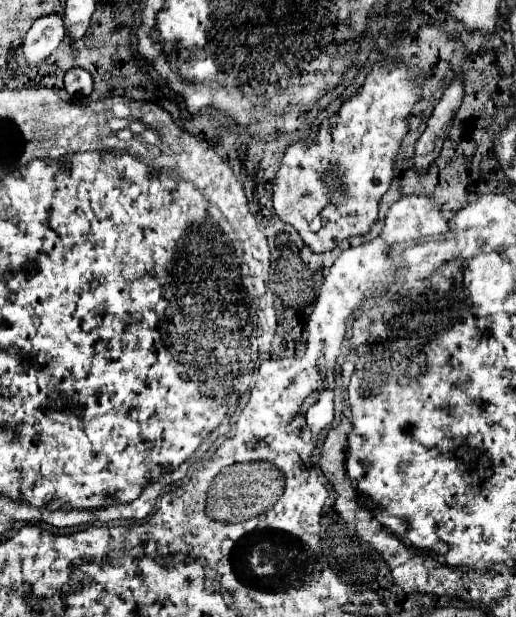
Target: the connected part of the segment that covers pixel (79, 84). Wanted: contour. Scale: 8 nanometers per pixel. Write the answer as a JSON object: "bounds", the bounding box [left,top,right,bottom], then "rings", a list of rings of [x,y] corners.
{"bounds":[64,67,92,97],"rings":[[[80,67],[70,69],[64,75],[64,89],[68,91],[70,97],[74,97],[74,95],[78,95],[78,97],[90,95],[90,91],[92,91],[92,77],[90,77],[90,73],[86,69],[80,69]]]}

